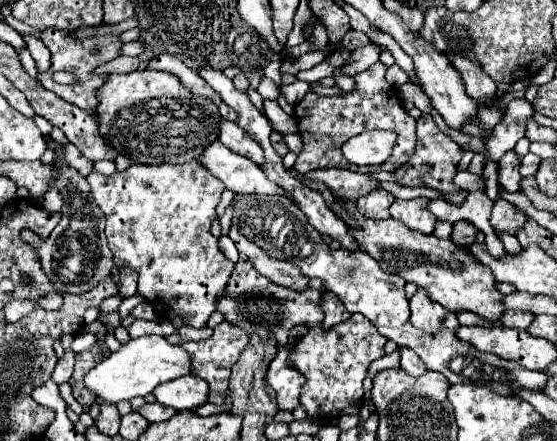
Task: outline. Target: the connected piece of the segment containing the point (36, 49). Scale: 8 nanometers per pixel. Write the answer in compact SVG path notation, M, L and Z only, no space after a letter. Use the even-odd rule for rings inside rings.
M23 34L23 36L25 36L25 42L29 46L29 52L31 52L31 56L37 64L37 70L39 72L49 72L51 70L51 52L49 52L49 48L33 36L27 36L27 34Z

